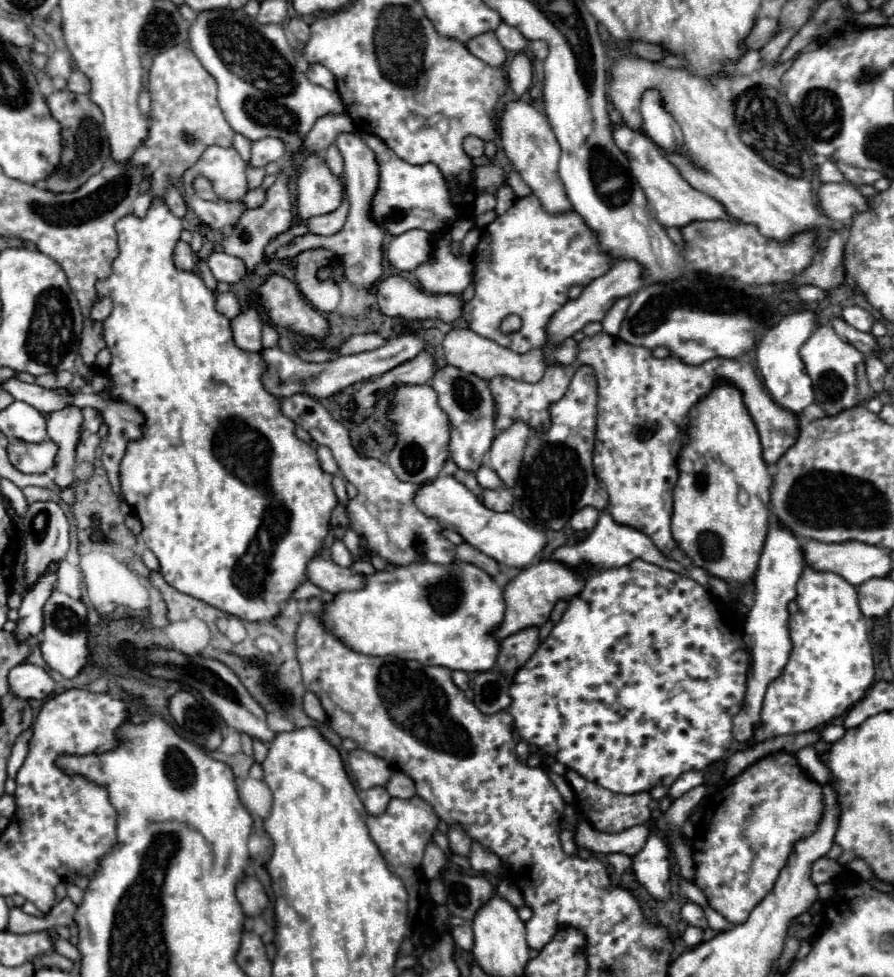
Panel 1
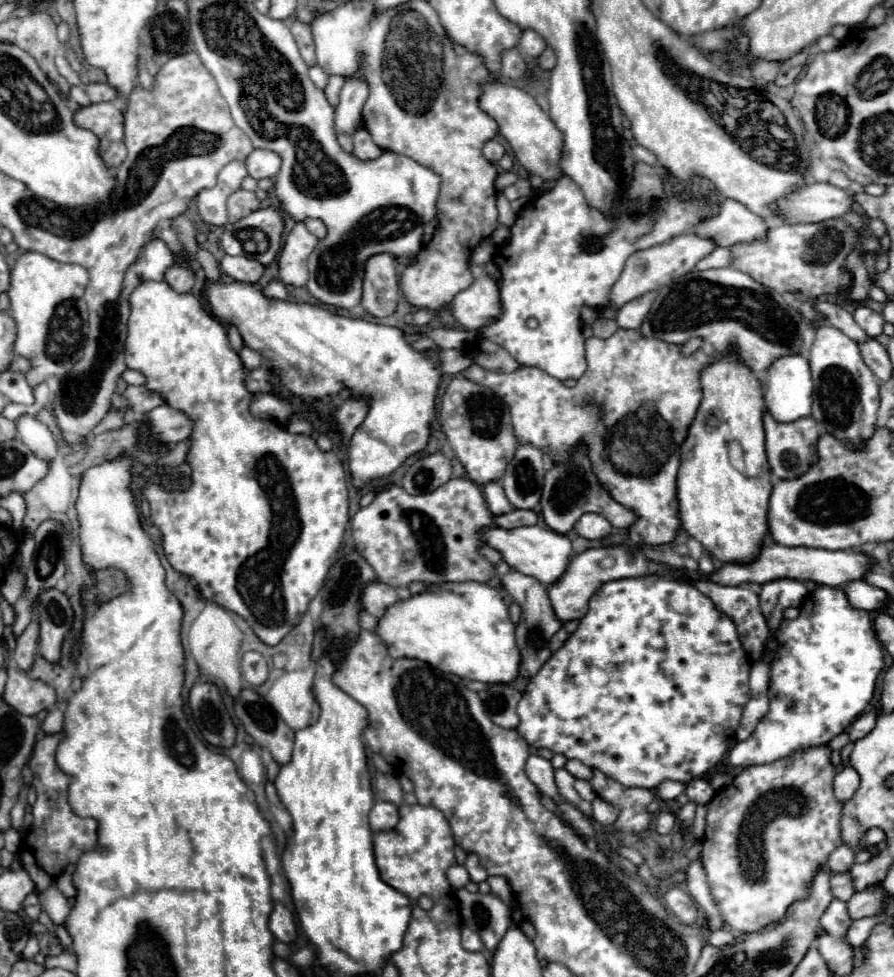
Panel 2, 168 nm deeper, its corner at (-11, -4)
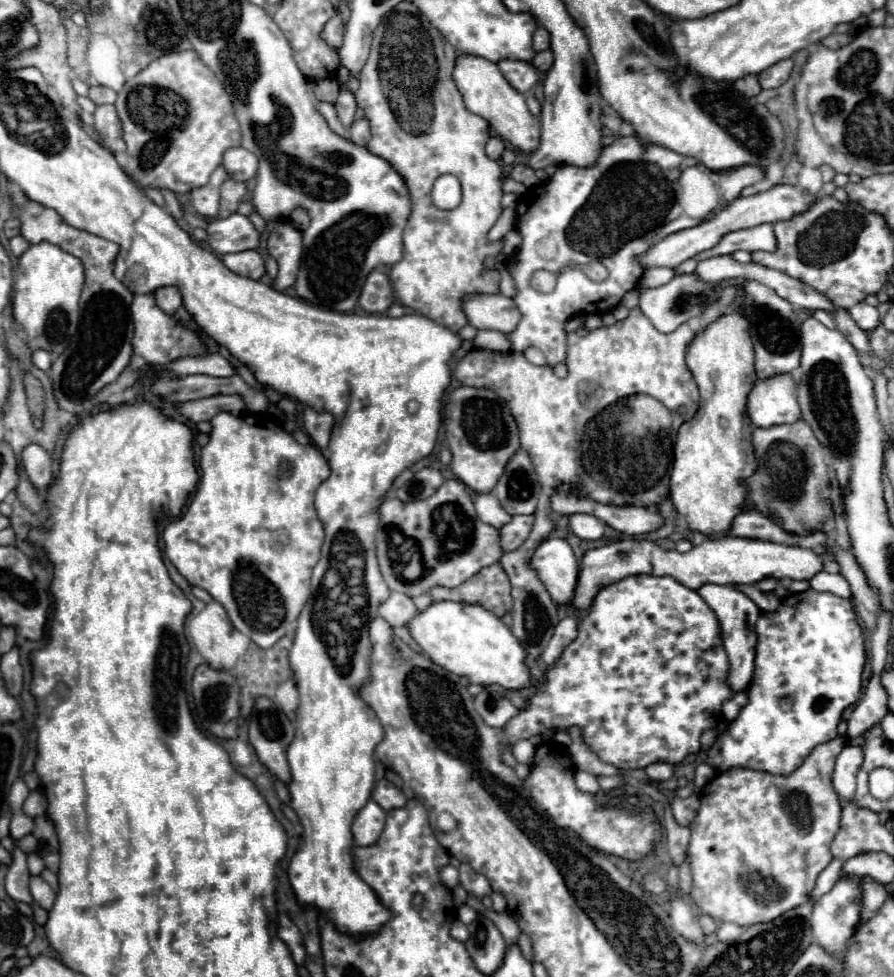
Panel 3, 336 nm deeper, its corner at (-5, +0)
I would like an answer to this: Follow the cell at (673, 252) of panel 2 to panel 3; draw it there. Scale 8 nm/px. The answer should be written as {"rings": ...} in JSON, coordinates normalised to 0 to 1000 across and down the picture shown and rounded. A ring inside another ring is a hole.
{"rings":[[[883,188],[865,190],[865,192],[860,192],[856,197],[849,197],[845,201],[838,201],[838,203],[824,203],[822,207],[818,207],[815,211],[811,211],[806,217],[802,217],[798,223],[784,227],[782,231],[768,233],[764,237],[755,237],[751,242],[742,244],[737,250],[733,250],[733,254],[728,254],[728,256],[721,258],[719,270],[724,274],[726,272],[755,274],[762,268],[775,264],[777,260],[798,254],[813,237],[831,235],[831,233],[842,233],[842,231],[849,231],[849,229],[856,229],[856,227],[862,227],[865,229],[865,227],[871,227],[871,225],[883,225],[885,221],[889,221],[894,217],[900,217],[912,207],[912,203],[914,203],[912,199],[894,197],[889,190],[883,190]]]}

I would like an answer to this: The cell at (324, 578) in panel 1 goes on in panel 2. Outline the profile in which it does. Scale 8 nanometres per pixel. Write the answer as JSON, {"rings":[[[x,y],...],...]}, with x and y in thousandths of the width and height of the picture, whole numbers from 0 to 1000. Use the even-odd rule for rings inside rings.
{"rings":[[[415,594],[408,598],[406,606],[404,606],[404,620],[417,628],[417,631],[426,631],[431,626],[431,622],[440,616],[444,616],[446,610],[442,606],[442,602],[433,600],[431,596],[424,596],[424,594]]]}

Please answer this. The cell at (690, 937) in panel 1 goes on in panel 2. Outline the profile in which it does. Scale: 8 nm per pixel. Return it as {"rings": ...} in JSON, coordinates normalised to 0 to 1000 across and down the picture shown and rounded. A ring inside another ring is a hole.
{"rings":[[[809,950],[809,952],[795,954],[793,960],[791,960],[791,964],[798,966],[798,968],[802,968],[802,970],[809,970],[809,968],[813,968],[820,960],[822,960],[822,956],[820,956],[818,952],[811,952],[811,950]]]}

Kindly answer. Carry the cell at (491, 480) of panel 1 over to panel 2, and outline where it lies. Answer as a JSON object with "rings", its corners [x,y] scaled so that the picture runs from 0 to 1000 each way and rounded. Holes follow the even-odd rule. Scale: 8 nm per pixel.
{"rings":[[[547,493],[540,497],[540,506],[543,506],[543,512],[547,516],[547,522],[549,526],[565,526],[565,524],[572,524],[574,518],[572,514],[567,512],[563,499],[558,493]]]}

